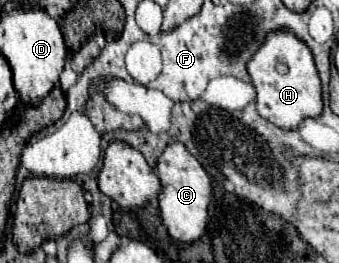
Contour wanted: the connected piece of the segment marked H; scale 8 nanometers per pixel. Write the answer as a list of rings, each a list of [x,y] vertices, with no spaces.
[[[281,30],[267,36],[263,46],[247,64],[251,82],[257,90],[259,114],[285,130],[297,130],[305,118],[323,114],[323,90],[311,50],[293,34]]]

